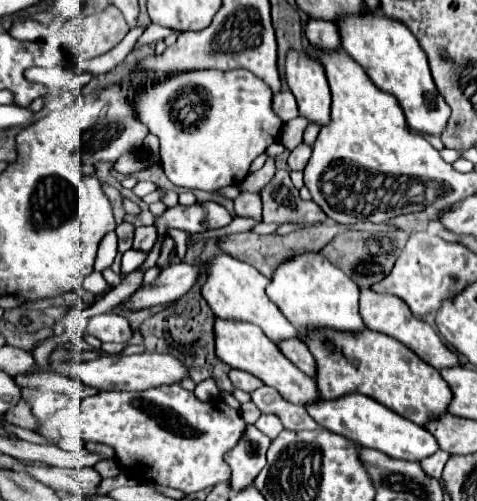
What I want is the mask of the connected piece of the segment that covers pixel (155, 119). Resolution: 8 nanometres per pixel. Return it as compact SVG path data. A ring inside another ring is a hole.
M189 70L167 74L151 84L133 88L131 106L135 118L159 138L161 168L175 186L189 190L219 190L241 184L249 174L251 162L277 140L283 122L271 110L271 96L271 88L247 70Z

